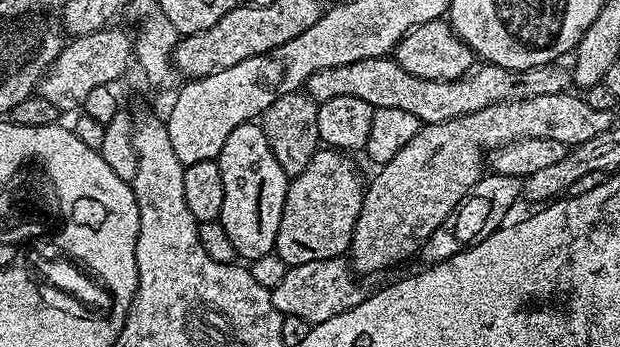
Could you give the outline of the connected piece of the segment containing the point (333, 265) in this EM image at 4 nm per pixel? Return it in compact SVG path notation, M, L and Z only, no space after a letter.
M348 258L307 261L307 265L282 270L279 285L270 290L270 297L281 315L303 317L303 321L312 325L327 321L347 309L355 309L355 305L359 305L367 294L366 288L361 288L357 282L358 276Z

